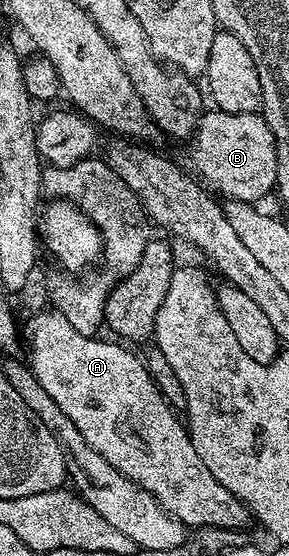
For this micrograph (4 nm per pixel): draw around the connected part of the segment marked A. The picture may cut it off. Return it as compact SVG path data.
M45 310L26 323L24 343L26 347L30 346L28 366L41 388L83 434L84 441L124 477L147 490L168 514L187 528L223 527L229 531L242 531L245 523L251 522L250 510L235 495L228 493L212 473L208 473L208 465L200 461L200 453L196 453L192 445L185 422L162 396L145 362L139 356L137 359L129 346L109 338L80 333L80 329L72 329L68 319L58 311Z

